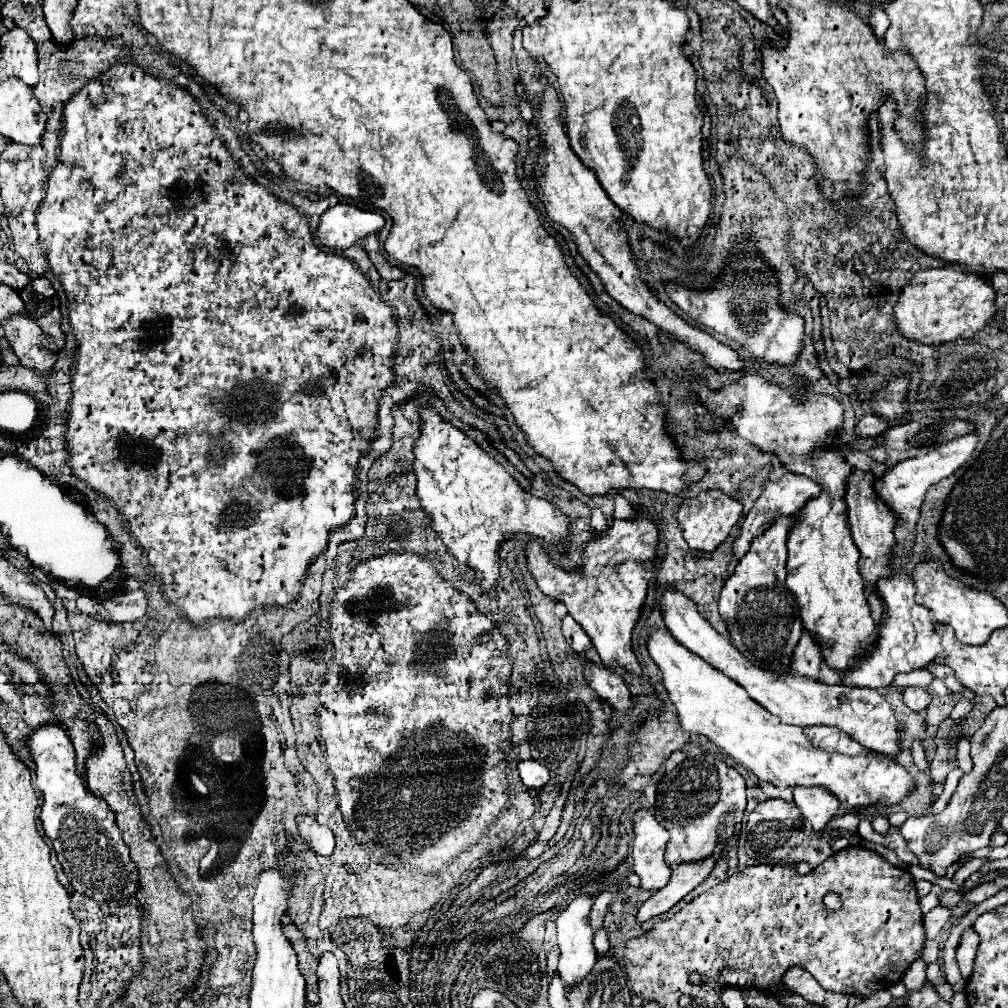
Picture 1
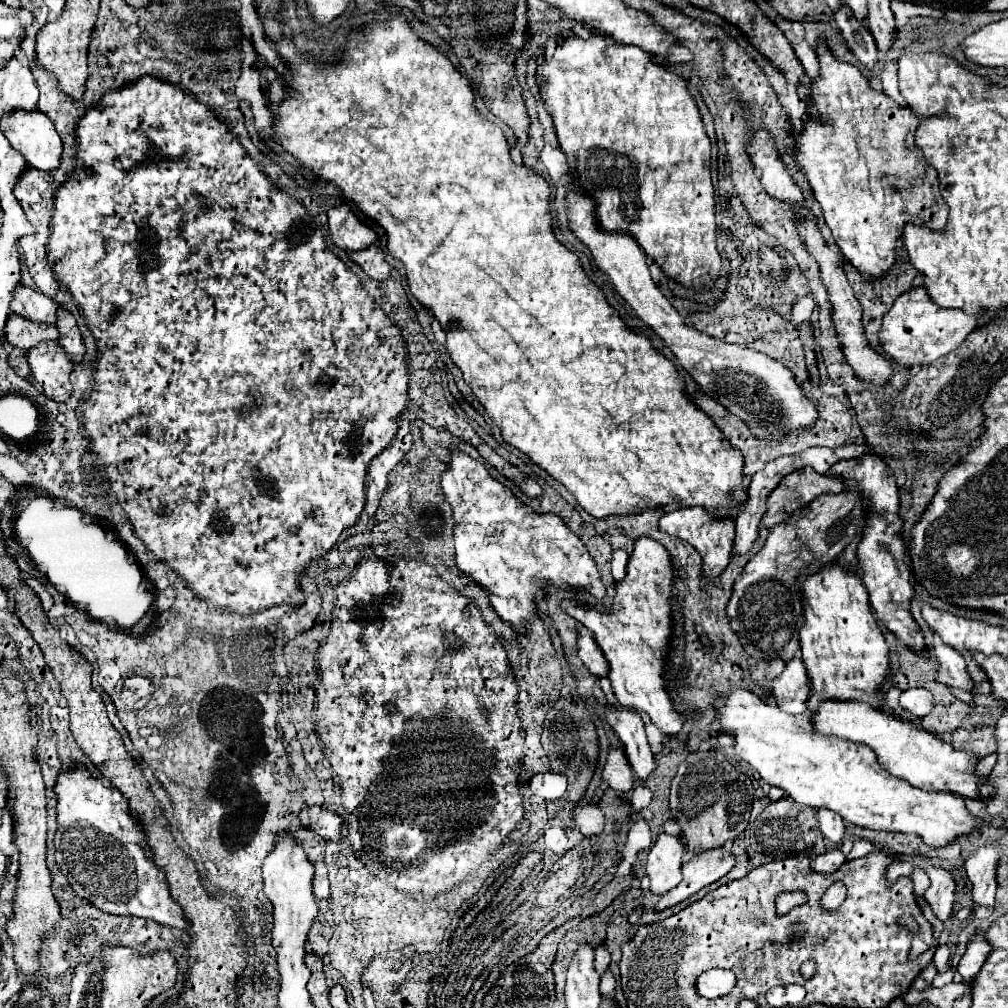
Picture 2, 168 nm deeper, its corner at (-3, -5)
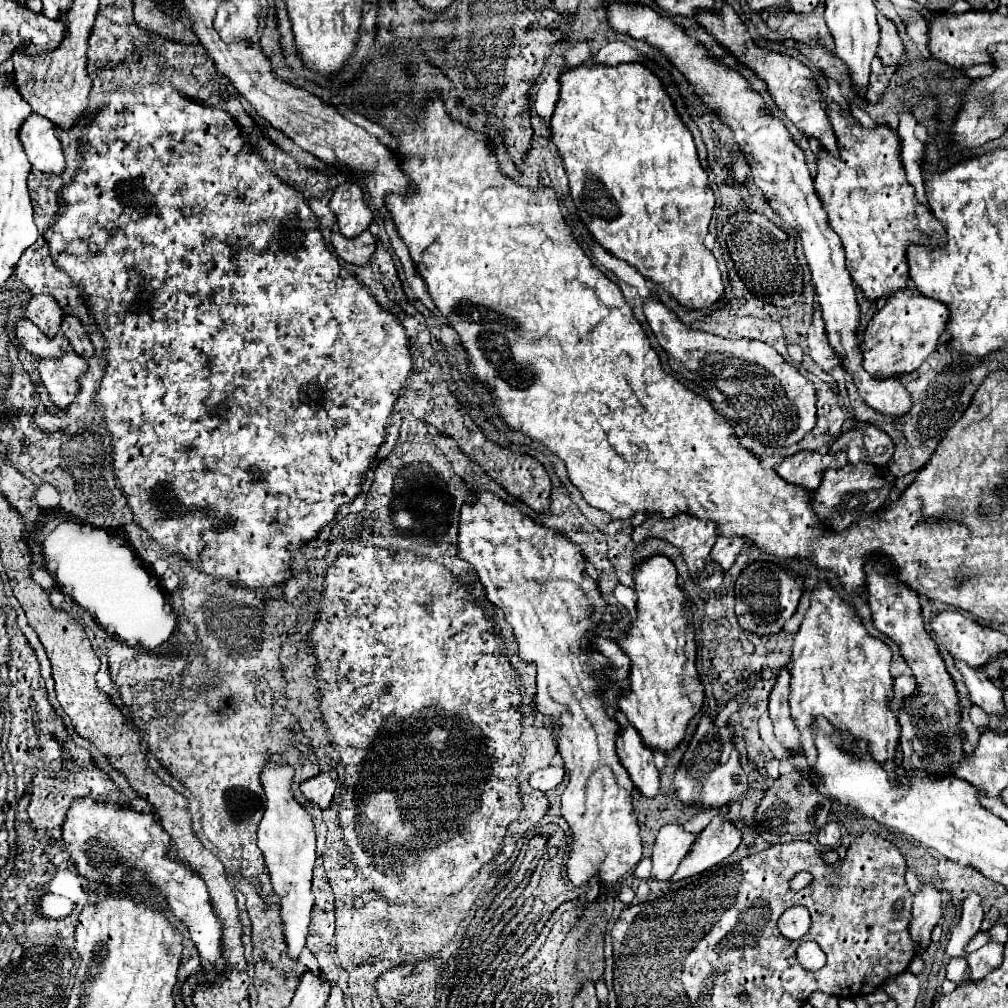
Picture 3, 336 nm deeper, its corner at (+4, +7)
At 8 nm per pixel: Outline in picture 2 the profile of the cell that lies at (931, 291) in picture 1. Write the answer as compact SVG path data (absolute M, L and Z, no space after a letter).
M915 287L905 291L887 311L883 317L883 329L879 331L879 341L885 353L905 367L929 365L937 357L957 349L967 335L977 329L979 317L981 315L967 315L961 309L941 309L931 301L925 287Z

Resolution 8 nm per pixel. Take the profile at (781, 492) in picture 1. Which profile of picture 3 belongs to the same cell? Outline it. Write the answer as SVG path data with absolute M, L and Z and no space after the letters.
M798 451L796 455L790 455L780 463L776 467L776 473L792 485L800 485L804 489L816 491L820 487L822 473L826 469L844 467L846 463L848 463L846 453L820 455L816 451Z

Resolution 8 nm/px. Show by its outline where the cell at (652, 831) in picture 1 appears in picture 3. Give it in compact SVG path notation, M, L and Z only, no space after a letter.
M664 825L652 851L652 877L668 881L676 873L680 861L688 855L688 849L692 849L696 837L696 833L686 831L682 825Z

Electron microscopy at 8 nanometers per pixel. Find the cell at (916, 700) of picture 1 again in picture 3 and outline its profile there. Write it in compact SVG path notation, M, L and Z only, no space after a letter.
M904 673L904 675L898 675L898 677L894 679L894 687L892 687L892 689L894 689L892 699L900 701L900 699L904 699L904 697L910 697L910 695L916 691L916 681L914 681L912 675Z

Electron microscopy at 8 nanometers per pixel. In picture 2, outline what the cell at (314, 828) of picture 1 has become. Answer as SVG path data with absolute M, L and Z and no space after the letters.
M307 807L299 815L303 827L315 831L325 841L339 841L341 835L341 817L323 809L323 807Z

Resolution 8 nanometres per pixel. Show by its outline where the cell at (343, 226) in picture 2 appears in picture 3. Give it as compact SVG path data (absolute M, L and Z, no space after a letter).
M358 183L340 185L330 199L330 209L336 213L340 233L346 237L360 235L372 221L372 211L364 203L364 193Z

